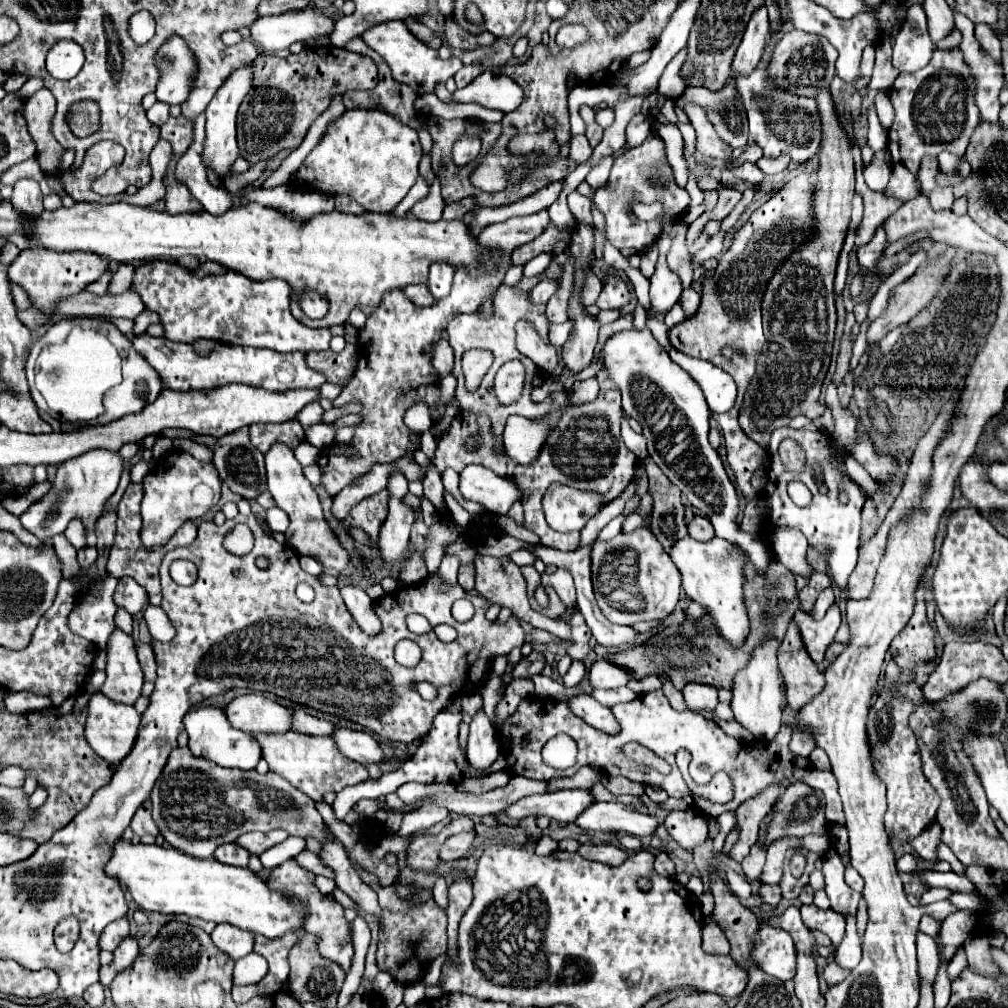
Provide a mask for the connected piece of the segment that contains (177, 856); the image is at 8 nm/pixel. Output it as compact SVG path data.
M118 838L112 856L106 862L106 874L128 888L136 904L144 910L162 914L188 914L192 918L228 922L252 934L266 938L282 936L292 928L302 928L306 912L294 902L284 900L282 894L270 890L264 880L248 868L236 868L218 860L192 858L176 848L156 844L132 844Z

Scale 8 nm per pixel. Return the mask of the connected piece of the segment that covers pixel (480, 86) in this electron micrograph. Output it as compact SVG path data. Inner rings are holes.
M482 72L466 88L454 92L456 102L474 102L484 108L512 112L520 106L524 94L522 88L504 74Z

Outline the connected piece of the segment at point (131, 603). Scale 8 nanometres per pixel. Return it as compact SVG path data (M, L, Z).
M120 578L116 592L114 592L114 602L118 606L124 606L130 614L136 614L144 608L146 600L148 600L146 590L138 586L138 582L134 582L132 578Z

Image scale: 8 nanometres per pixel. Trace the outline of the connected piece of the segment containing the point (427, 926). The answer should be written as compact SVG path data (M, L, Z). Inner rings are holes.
M432 898L408 914L382 912L376 960L382 970L392 972L396 982L408 986L420 980L418 976L422 976L428 970L428 964L442 952L446 952L446 912L442 912Z

